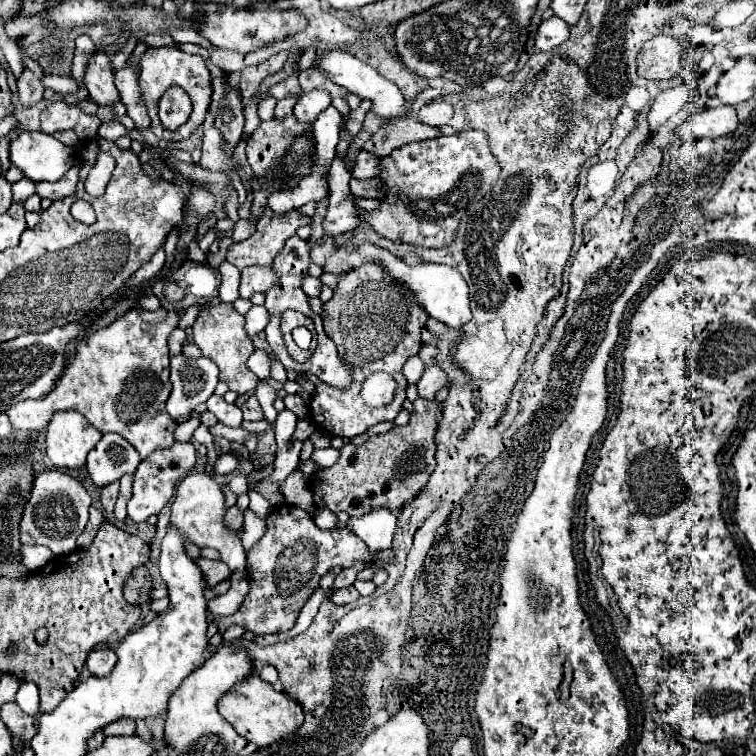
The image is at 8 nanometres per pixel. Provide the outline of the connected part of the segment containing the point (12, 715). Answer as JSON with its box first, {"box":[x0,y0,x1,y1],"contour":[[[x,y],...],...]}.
{"box":[1,703,37,743],"contour":[[[5,703],[1,707],[1,719],[9,727],[9,731],[13,731],[13,737],[23,739],[25,743],[29,743],[37,735],[37,717],[25,715],[19,707],[15,707],[15,703]]]}

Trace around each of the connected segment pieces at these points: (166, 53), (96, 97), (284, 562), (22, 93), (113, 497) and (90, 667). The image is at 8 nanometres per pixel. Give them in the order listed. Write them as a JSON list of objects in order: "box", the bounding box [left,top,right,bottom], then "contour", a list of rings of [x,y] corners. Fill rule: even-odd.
[{"box":[139,47,211,141],"contour":[[[149,47],[145,51],[145,55],[141,57],[141,79],[139,81],[141,81],[141,89],[143,89],[143,99],[147,103],[147,113],[151,117],[151,131],[159,139],[165,139],[165,141],[187,139],[205,121],[209,99],[211,99],[211,75],[209,75],[209,69],[207,69],[203,57],[189,55],[189,53],[175,49],[175,47]],[[173,85],[183,87],[189,93],[189,97],[193,99],[193,113],[191,113],[189,121],[175,131],[165,129],[159,115],[157,115],[157,105],[159,105],[161,95],[167,91],[167,87],[173,87]]]},{"box":[85,49,121,107],"contour":[[[99,49],[85,73],[85,85],[89,89],[89,97],[103,107],[113,107],[113,103],[121,101],[121,95],[117,93],[115,81],[113,81],[113,69],[109,65],[109,59],[105,57],[105,51]]]},{"box":[217,505,393,633],"contour":[[[279,505],[267,517],[267,531],[265,535],[253,545],[247,553],[247,571],[251,577],[251,589],[245,597],[245,603],[239,607],[237,613],[229,617],[217,617],[219,631],[225,631],[231,625],[241,625],[251,633],[283,633],[289,631],[305,601],[309,599],[309,591],[317,589],[319,579],[335,565],[343,569],[353,567],[357,561],[369,563],[371,559],[377,561],[393,561],[393,549],[385,549],[379,553],[369,551],[369,547],[353,535],[349,529],[329,529],[323,531],[315,525],[313,517],[293,505]]]},{"box":[17,53,43,107],"contour":[[[23,53],[23,61],[25,61],[25,71],[17,79],[17,93],[19,93],[21,105],[31,107],[31,105],[35,105],[35,103],[39,103],[43,99],[43,85],[41,85],[43,71],[37,65],[37,61],[33,61],[25,53]]]},{"box":[101,483,119,513],"contour":[[[111,483],[109,487],[101,489],[101,503],[105,513],[113,513],[115,501],[117,501],[117,493],[119,493],[119,483]]]},{"box":[87,647,115,677],"contour":[[[99,647],[89,651],[87,655],[87,671],[89,675],[97,675],[97,677],[105,677],[109,675],[109,671],[113,671],[115,667],[115,651],[111,647]]]}]

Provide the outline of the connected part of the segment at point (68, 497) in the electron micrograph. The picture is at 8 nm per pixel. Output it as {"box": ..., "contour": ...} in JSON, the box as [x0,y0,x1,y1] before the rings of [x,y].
{"box":[19,471,91,555],"contour":[[[43,471],[35,475],[29,501],[23,507],[19,535],[21,541],[31,545],[45,545],[53,555],[67,555],[75,549],[75,539],[83,533],[89,517],[91,497],[75,477],[63,471]]]}

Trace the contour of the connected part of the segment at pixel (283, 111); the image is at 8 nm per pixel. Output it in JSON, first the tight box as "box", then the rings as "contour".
{"box":[275,95,297,119],"contour":[[[287,95],[285,99],[281,99],[281,101],[277,103],[277,107],[275,107],[275,117],[277,117],[277,119],[283,119],[283,117],[291,115],[295,103],[297,103],[297,97],[295,97],[295,95]]]}

